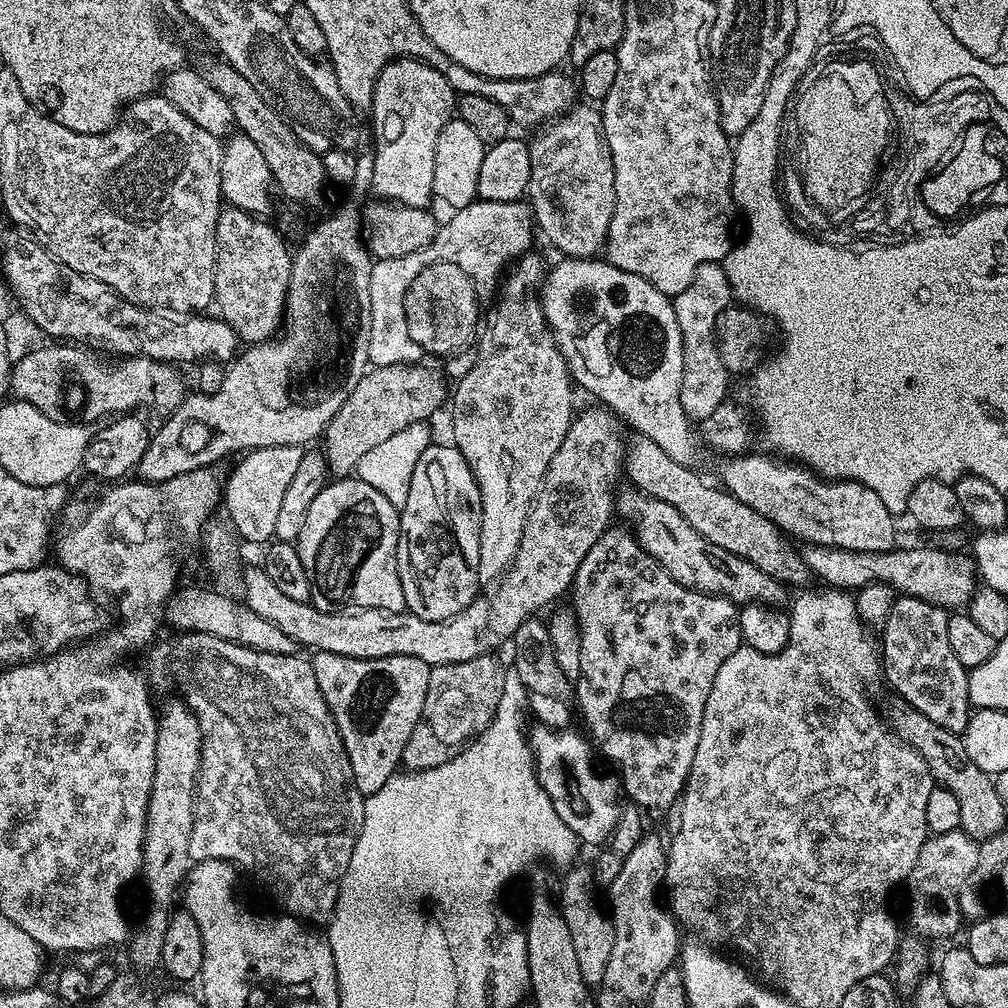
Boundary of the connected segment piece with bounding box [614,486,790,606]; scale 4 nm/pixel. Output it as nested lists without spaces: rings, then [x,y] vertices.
[[[628,486],[625,492],[617,491],[614,496],[614,512],[617,517],[624,520],[632,520],[631,531],[634,533],[637,542],[661,564],[672,578],[682,586],[692,588],[696,592],[706,592],[709,596],[726,596],[734,601],[738,606],[745,604],[771,604],[773,606],[784,606],[789,603],[790,592],[783,583],[775,580],[770,574],[763,573],[756,565],[752,565],[749,560],[736,556],[735,552],[715,545],[707,538],[703,537],[674,508],[670,503],[660,501],[656,497],[648,496],[639,489]]]

